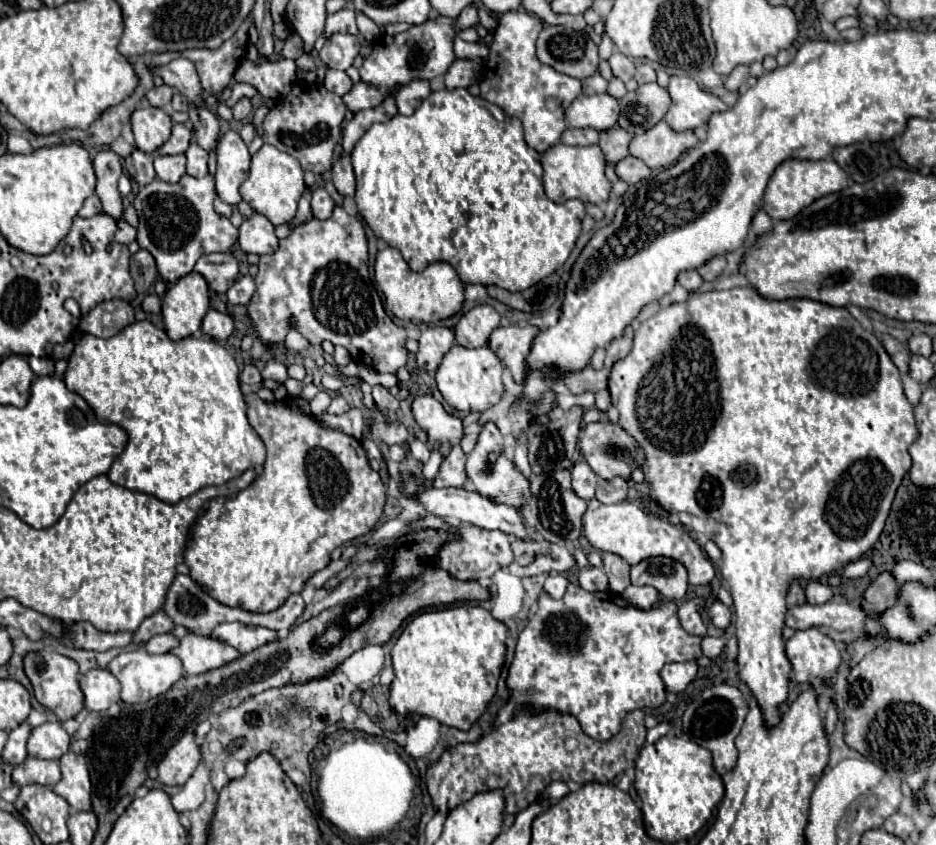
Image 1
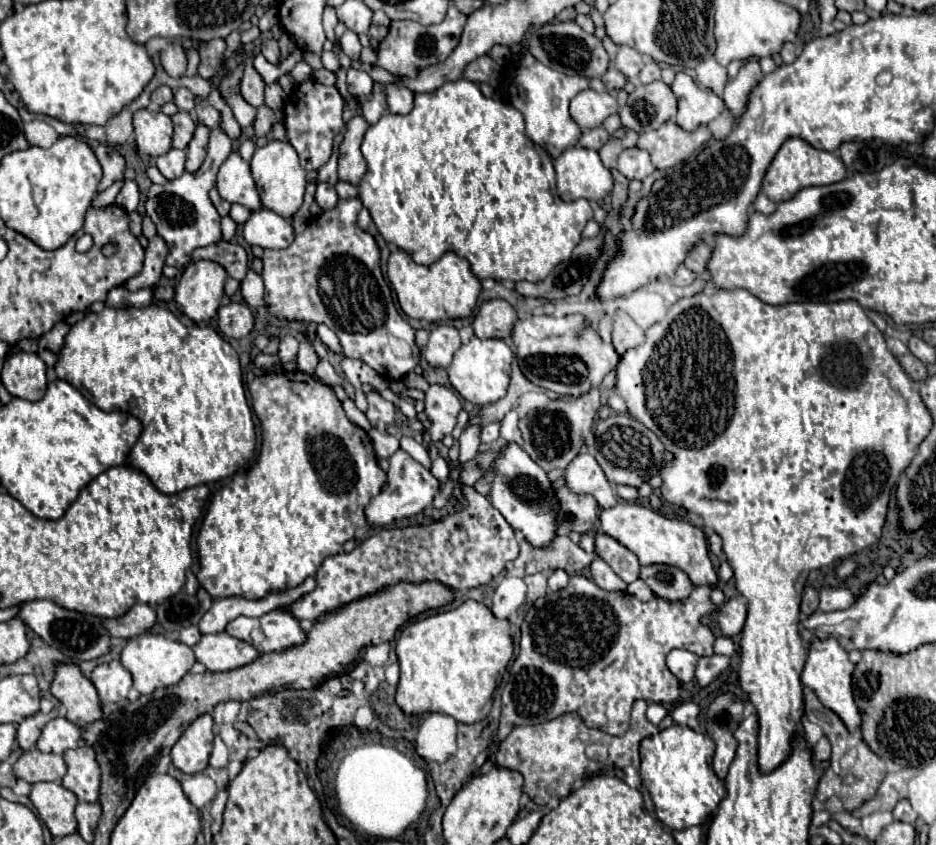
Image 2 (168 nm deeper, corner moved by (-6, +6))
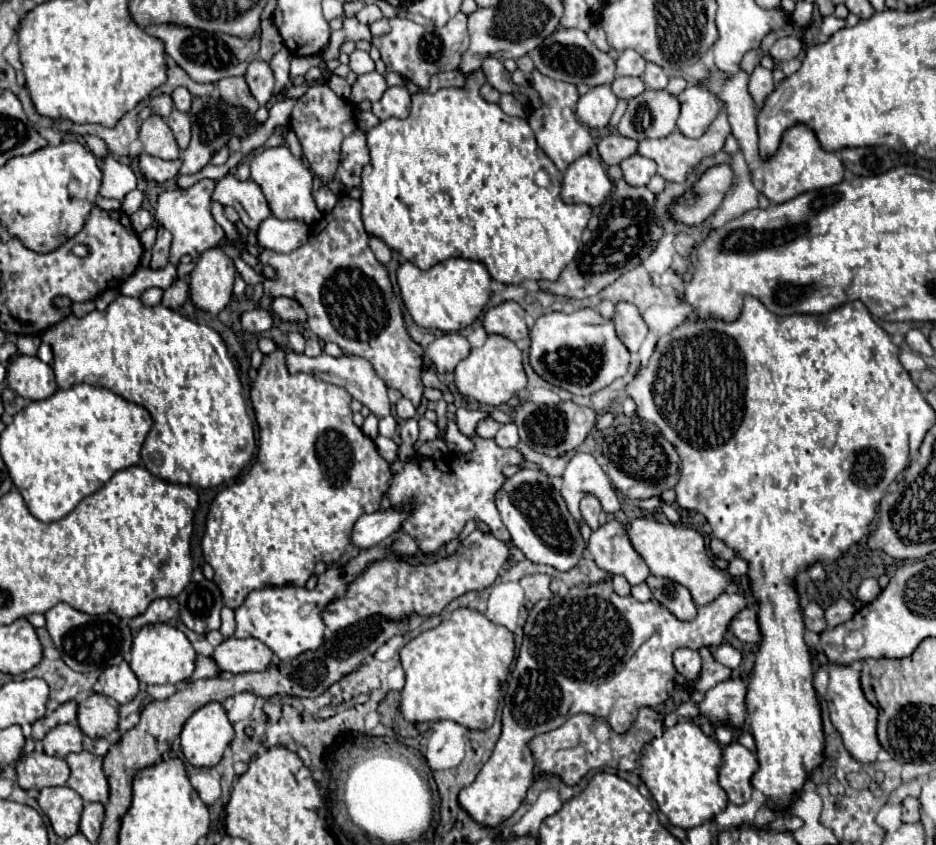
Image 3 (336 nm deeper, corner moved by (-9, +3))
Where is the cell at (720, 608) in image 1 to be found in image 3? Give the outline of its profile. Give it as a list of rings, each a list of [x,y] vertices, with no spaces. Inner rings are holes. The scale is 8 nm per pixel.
[[[742,609],[728,625],[728,631],[736,635],[744,643],[758,643],[760,641],[760,631],[758,631],[758,619],[756,619],[756,609]]]

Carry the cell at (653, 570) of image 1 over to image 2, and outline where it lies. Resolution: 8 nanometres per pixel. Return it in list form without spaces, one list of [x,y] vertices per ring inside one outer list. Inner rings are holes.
[[[665,564],[643,566],[641,580],[647,582],[647,586],[653,590],[655,596],[671,600],[671,602],[685,600],[689,592],[693,590],[693,584],[683,570],[675,566],[665,566]]]

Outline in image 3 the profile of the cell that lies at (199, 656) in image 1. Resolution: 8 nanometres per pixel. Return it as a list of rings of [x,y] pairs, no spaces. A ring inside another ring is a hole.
[[[230,637],[214,649],[212,659],[220,671],[236,675],[246,671],[264,671],[272,661],[272,651],[258,639]]]

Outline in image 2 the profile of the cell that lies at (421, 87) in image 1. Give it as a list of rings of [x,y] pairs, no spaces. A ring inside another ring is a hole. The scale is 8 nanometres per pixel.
[[[387,84],[385,100],[387,100],[387,110],[391,114],[409,114],[413,110],[413,92],[409,92],[409,88]]]

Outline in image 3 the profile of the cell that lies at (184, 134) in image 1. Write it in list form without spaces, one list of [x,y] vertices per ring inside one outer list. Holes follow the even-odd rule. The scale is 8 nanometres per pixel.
[[[172,111],[170,117],[168,117],[168,125],[176,137],[176,143],[178,147],[184,151],[190,143],[190,117],[188,113],[182,113],[182,111]]]

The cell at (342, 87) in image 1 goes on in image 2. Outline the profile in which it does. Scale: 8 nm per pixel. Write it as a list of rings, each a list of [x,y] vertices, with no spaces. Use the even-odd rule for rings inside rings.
[[[353,68],[347,70],[347,90],[353,98],[357,98],[357,100],[369,98],[369,92],[373,90],[373,84],[375,82],[371,80],[371,76],[367,72],[353,70]]]

